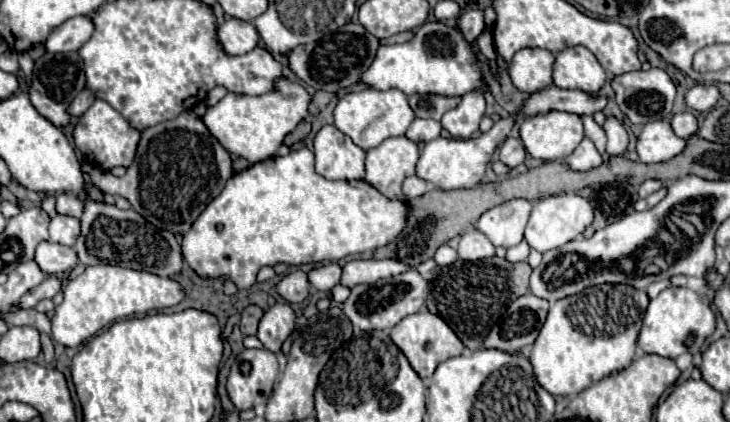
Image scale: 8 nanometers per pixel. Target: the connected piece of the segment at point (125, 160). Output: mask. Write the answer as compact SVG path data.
M95 99L95 103L73 125L73 141L75 141L77 149L83 153L85 159L89 159L91 163L95 163L97 167L101 167L105 171L109 171L117 165L129 167L133 163L139 137L141 137L141 133L137 129L133 129L121 117L121 113L117 113L107 101L101 101L101 99Z

